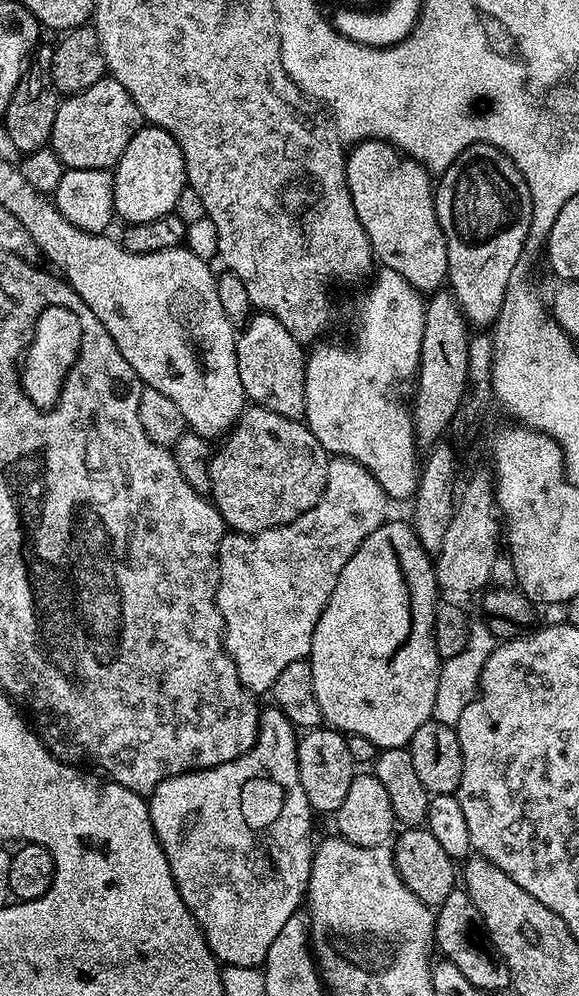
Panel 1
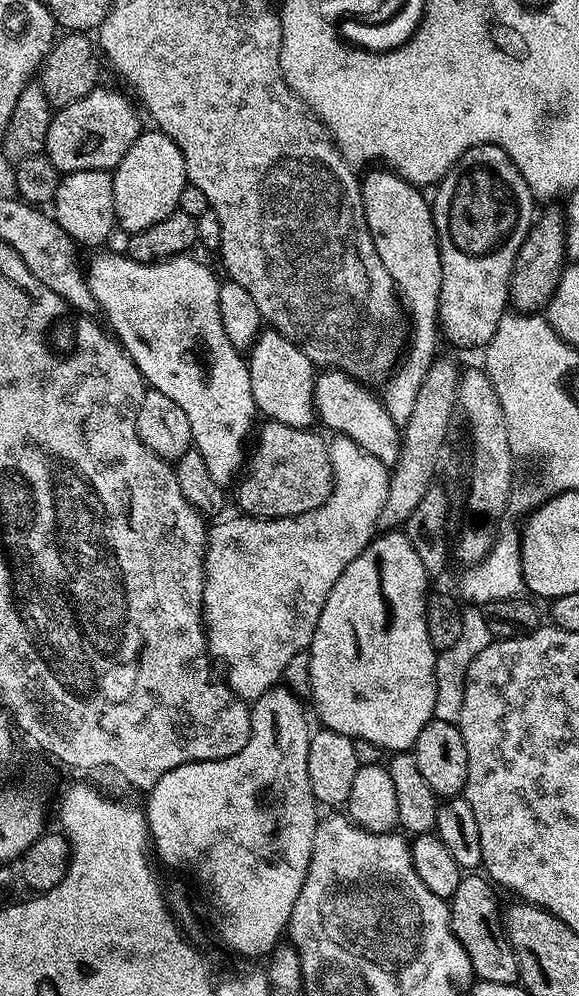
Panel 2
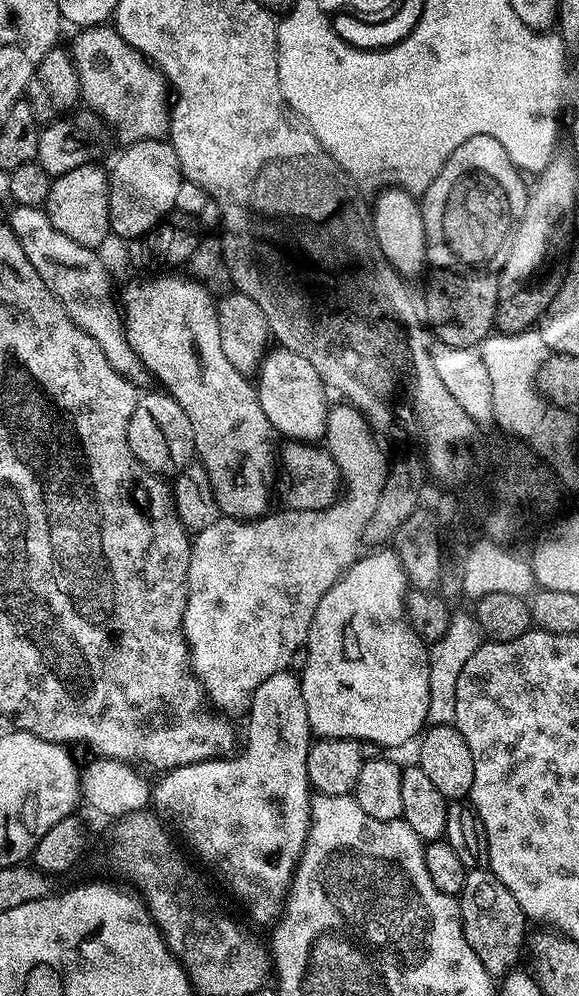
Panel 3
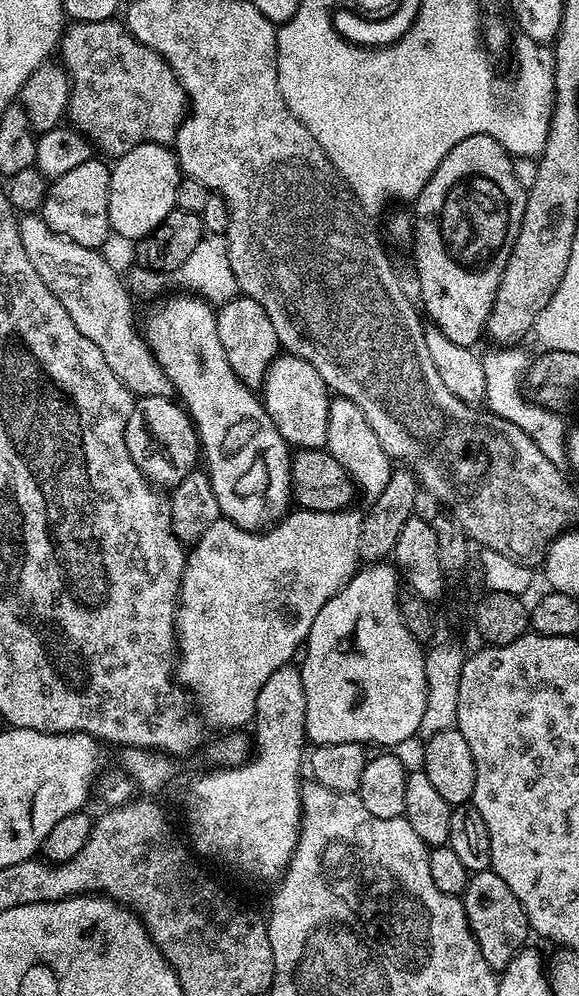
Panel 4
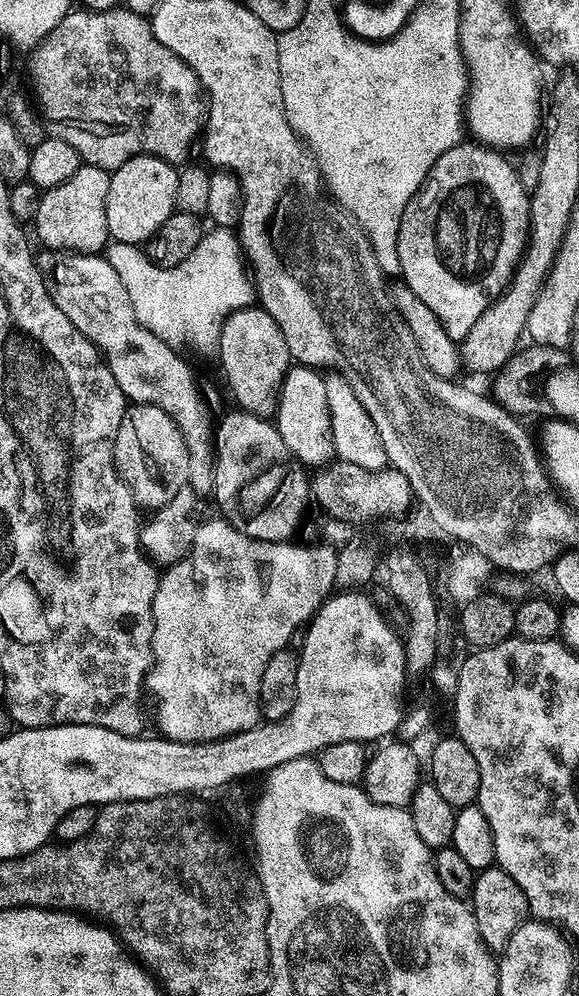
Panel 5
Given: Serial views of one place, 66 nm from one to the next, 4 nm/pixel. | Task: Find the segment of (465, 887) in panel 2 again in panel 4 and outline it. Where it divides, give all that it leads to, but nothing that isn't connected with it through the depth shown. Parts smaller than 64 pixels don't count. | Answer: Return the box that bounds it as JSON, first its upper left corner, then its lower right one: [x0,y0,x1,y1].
[462,871,530,974]

